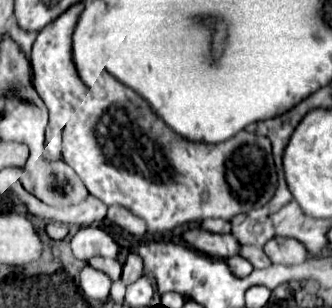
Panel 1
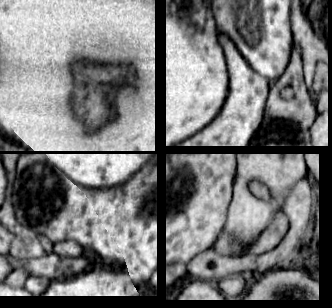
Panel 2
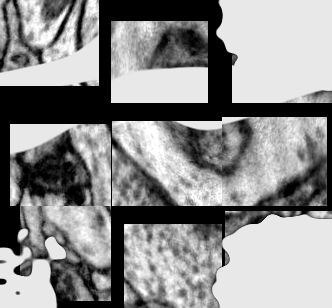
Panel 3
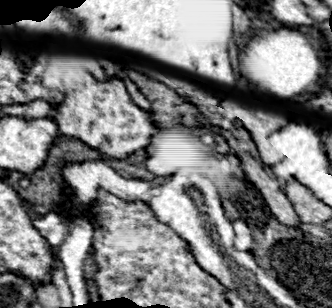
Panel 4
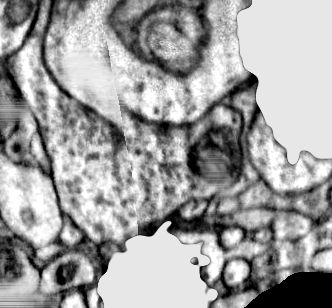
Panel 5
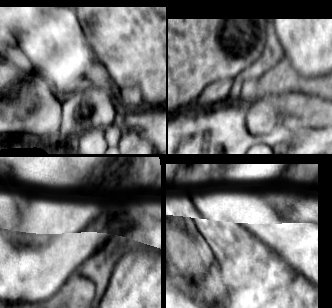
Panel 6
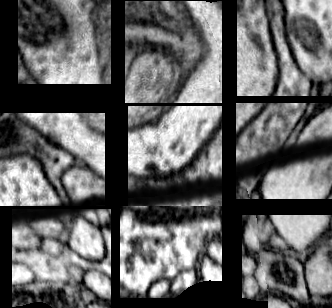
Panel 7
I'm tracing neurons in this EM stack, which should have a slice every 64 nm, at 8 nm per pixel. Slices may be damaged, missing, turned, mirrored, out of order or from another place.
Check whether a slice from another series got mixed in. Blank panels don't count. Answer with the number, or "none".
4

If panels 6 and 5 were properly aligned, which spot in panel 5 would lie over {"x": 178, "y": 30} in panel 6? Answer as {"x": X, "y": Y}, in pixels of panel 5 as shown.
{"x": 152, "y": 155}

